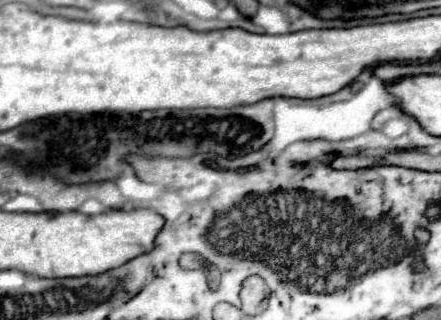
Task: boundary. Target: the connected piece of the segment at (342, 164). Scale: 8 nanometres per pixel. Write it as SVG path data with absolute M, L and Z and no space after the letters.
M335 157L329 161L331 169L361 169L375 165L371 157Z

